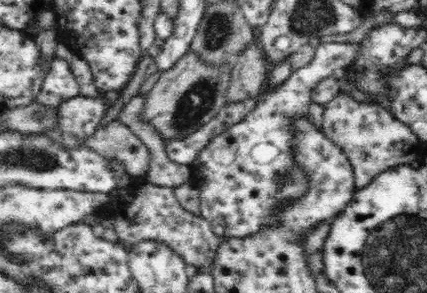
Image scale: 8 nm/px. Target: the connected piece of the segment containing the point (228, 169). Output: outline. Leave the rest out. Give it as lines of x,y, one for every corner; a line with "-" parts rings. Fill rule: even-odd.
320,43
316,47
315,57
307,66
302,66
300,69
292,72
291,76
280,86
276,91
262,92
256,99
256,109
251,110
250,113
246,115
242,122
236,123
234,126
228,128
225,132
215,135
209,142
207,142
206,147
203,147
201,154
189,164
191,169
191,181
190,184
194,188
200,190
200,207
201,216
205,221
209,221
211,228
214,233
217,233
222,237
248,237
257,234
261,229
271,228
272,226
279,226
279,223
275,223
275,215
273,213
276,210
283,210
288,206
293,206
296,202
299,202
306,194
309,188
309,175
297,166
295,163
295,153
297,152
298,142
296,142
296,128
297,123
300,119
308,118
310,107
313,103
311,95
313,89
323,80
329,78
332,75
339,74
339,72
346,69
351,65
352,62
356,60
356,51
358,46
350,45
346,43

